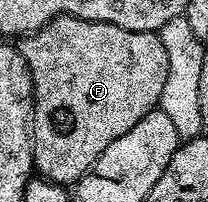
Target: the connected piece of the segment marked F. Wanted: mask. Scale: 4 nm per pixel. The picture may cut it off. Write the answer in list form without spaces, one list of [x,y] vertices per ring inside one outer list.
[[[54,16],[42,28],[24,35],[18,41],[17,51],[22,63],[27,63],[31,84],[35,87],[35,109],[29,119],[34,171],[42,179],[64,186],[78,184],[97,158],[101,158],[105,146],[133,130],[145,114],[156,111],[169,74],[169,54],[165,54],[158,34],[127,30],[109,22],[82,20],[76,16]]]

